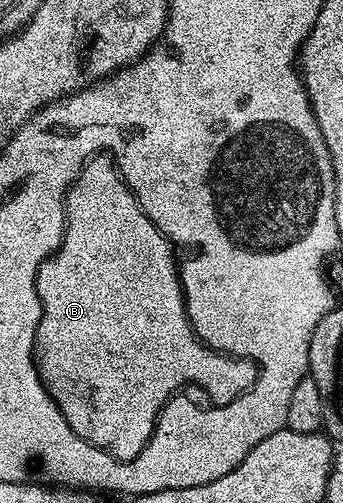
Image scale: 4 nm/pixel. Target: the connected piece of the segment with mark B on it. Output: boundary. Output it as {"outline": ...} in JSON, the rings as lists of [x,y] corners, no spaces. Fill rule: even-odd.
{"outline":[[[97,155],[89,159],[84,164],[84,169],[76,176],[76,181],[68,188],[68,195],[66,198],[66,220],[64,223],[64,238],[62,243],[56,248],[56,252],[44,260],[39,271],[36,273],[36,294],[40,300],[40,322],[38,323],[38,331],[36,332],[36,347],[34,350],[34,360],[36,363],[36,369],[40,373],[40,382],[44,384],[44,390],[52,396],[52,400],[55,401],[57,407],[62,411],[62,415],[66,419],[66,423],[70,423],[70,427],[79,435],[83,441],[88,441],[94,447],[98,447],[102,451],[106,451],[109,455],[116,458],[118,461],[133,461],[138,454],[143,451],[146,447],[146,443],[152,438],[153,431],[156,430],[156,421],[160,418],[160,413],[164,410],[164,405],[169,399],[181,392],[180,389],[183,385],[197,385],[200,389],[205,389],[208,392],[209,402],[215,403],[216,405],[228,405],[234,399],[238,399],[241,395],[249,389],[250,386],[256,381],[256,375],[258,372],[258,366],[256,362],[248,360],[247,357],[238,357],[235,355],[229,355],[227,352],[215,353],[212,349],[207,349],[204,346],[205,342],[197,338],[195,331],[192,330],[192,324],[188,322],[188,312],[184,306],[184,292],[180,290],[180,275],[178,272],[178,257],[175,257],[174,246],[171,241],[165,237],[164,232],[154,224],[147,215],[142,211],[142,207],[136,201],[135,195],[128,189],[128,185],[121,177],[120,172],[116,170],[116,166],[112,163],[111,156],[108,155]]]}

